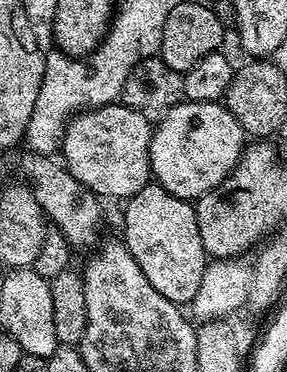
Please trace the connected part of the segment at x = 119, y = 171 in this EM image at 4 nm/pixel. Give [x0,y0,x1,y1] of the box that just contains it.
[60,102,154,198]

